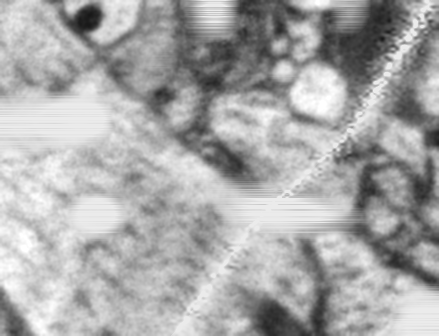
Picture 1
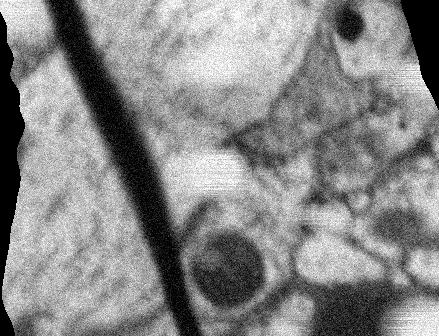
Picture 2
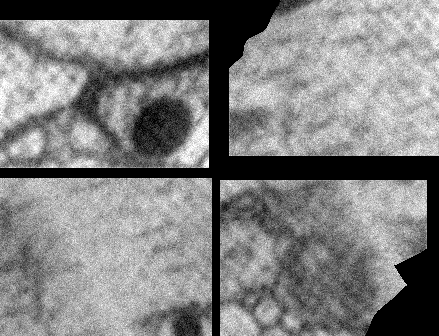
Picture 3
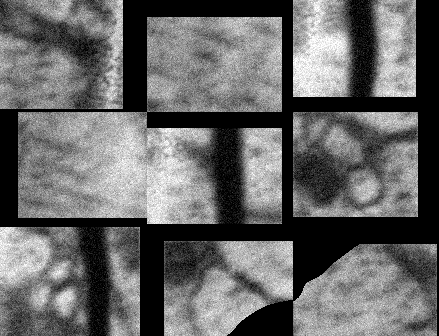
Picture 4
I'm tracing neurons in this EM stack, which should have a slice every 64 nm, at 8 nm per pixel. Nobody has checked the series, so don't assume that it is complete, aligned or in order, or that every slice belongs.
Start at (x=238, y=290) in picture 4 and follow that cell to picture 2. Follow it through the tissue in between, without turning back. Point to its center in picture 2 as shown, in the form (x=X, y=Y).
(x=369, y=39)

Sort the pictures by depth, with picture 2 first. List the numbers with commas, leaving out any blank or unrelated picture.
2, 3, 1, 4

